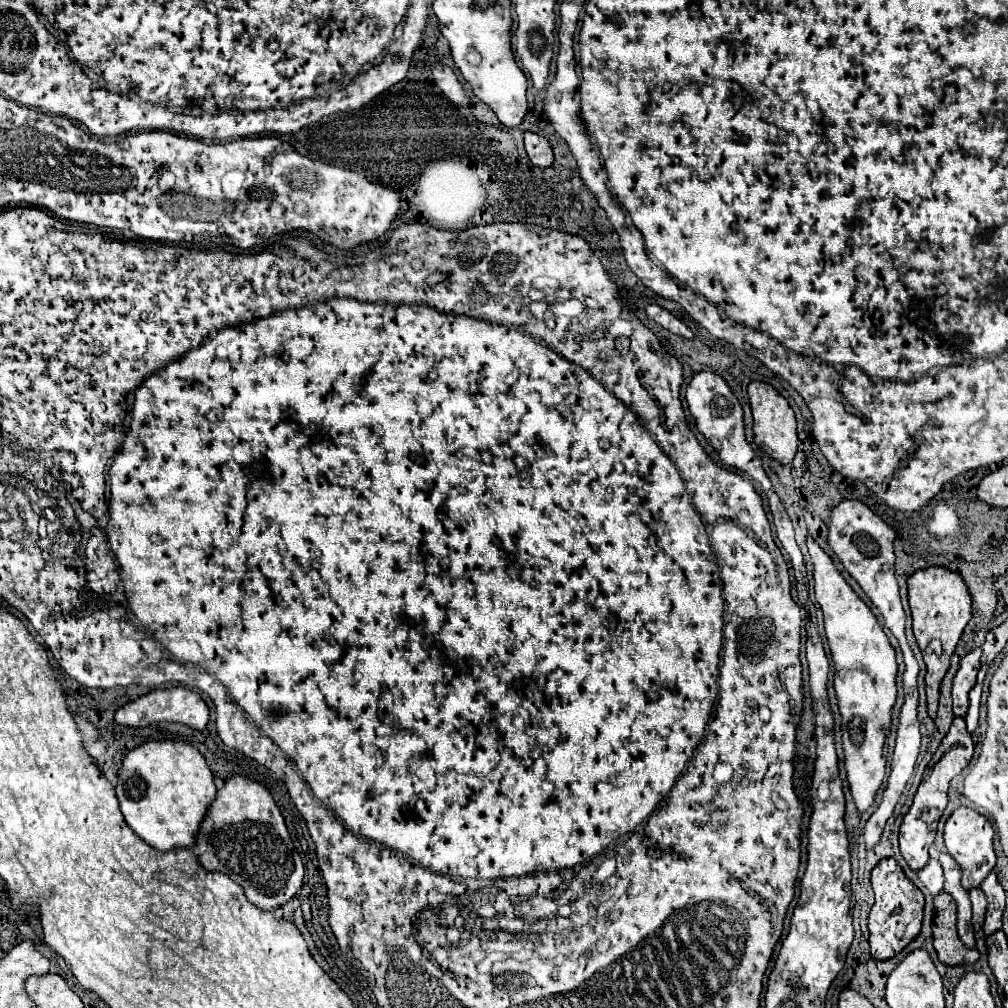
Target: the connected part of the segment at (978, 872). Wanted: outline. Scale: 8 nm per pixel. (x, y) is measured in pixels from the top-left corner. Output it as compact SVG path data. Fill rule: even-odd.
M960 806L946 820L944 844L946 844L948 852L952 854L952 858L962 868L962 886L966 890L972 890L972 888L980 886L980 882L992 872L992 868L996 864L996 854L994 854L992 840L994 840L994 828L992 828L992 824L988 822L988 818L984 818L976 810Z

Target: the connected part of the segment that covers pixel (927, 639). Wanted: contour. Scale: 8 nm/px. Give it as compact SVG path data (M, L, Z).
M932 566L926 570L918 570L908 578L908 602L912 610L912 630L914 630L916 642L924 654L924 662L928 668L928 674L926 674L928 714L930 718L934 718L942 676L946 674L946 668L950 666L950 656L962 636L964 626L968 624L972 616L970 594L962 578L956 572L940 568L940 566Z

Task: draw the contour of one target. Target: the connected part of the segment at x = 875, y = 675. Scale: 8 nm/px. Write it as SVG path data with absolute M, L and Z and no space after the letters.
M808 538L808 552L814 566L816 600L824 614L824 632L836 668L834 690L842 716L846 780L854 804L862 814L874 802L876 790L884 780L884 742L890 730L890 710L896 702L896 652L872 610L844 582L830 556L814 542L814 538Z

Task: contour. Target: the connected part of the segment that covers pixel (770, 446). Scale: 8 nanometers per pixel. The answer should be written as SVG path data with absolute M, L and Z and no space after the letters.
M750 382L748 398L750 398L752 414L754 414L754 442L774 460L782 464L790 464L798 446L794 410L790 408L784 396L780 396L770 384L764 384L764 382Z

